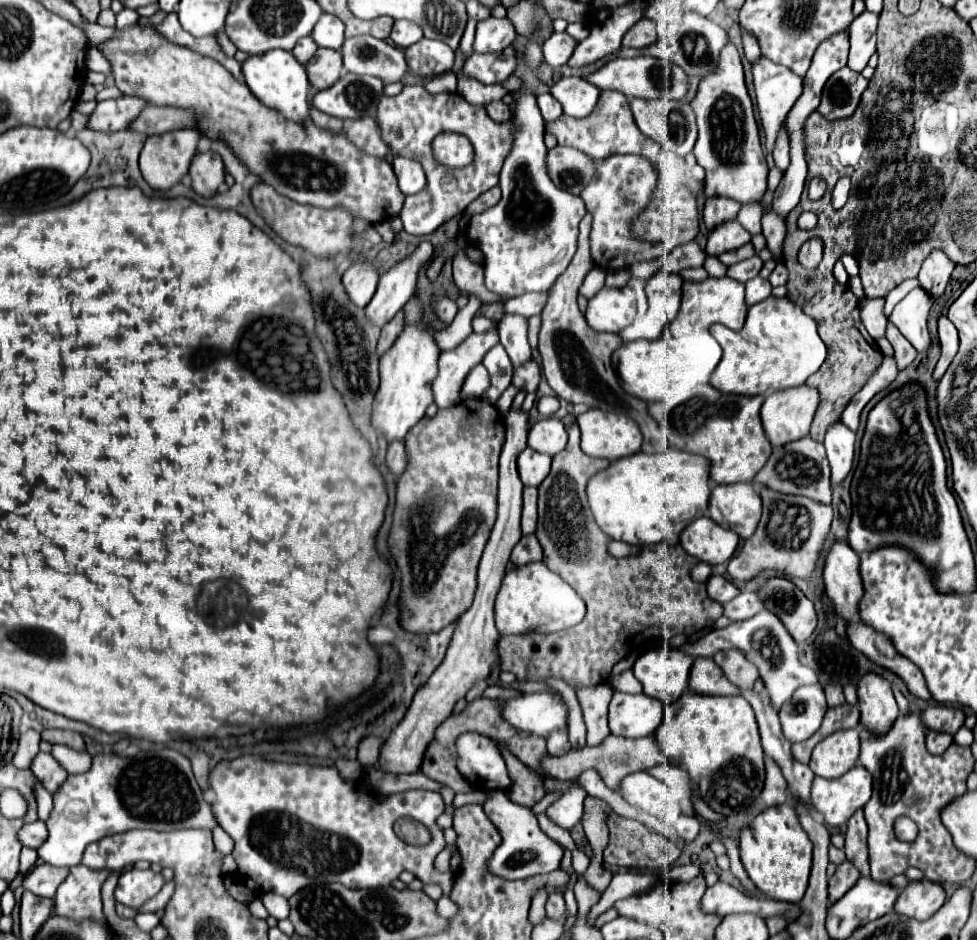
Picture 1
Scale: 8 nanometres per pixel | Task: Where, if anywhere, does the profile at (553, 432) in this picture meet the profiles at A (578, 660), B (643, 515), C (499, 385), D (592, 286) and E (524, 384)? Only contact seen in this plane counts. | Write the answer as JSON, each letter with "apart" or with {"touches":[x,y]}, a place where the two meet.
{"A":{"touches":[566,439]},"B":"apart","C":"apart","D":"apart","E":"apart"}

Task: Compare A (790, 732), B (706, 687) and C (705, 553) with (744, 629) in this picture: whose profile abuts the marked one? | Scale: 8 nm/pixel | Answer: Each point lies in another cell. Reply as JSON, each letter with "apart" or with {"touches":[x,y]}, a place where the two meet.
{"A":{"touches":[795,691]},"B":{"touches":[702,656]},"C":"apart"}

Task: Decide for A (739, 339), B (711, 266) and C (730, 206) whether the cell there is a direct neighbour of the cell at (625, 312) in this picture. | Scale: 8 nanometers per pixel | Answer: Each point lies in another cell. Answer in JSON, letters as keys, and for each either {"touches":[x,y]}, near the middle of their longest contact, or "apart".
{"A":"apart","B":"apart","C":"apart"}

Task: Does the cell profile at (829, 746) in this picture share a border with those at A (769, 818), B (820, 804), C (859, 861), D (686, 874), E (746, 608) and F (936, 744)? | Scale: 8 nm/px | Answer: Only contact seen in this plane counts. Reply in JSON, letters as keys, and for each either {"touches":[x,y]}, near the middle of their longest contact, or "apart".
{"A":"apart","B":{"touches":[837,777]},"C":"apart","D":"apart","E":"apart","F":"apart"}

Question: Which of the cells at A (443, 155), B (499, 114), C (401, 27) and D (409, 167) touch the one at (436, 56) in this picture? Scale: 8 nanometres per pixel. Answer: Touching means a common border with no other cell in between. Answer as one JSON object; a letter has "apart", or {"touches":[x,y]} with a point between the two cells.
{"A":"apart","B":"apart","C":{"touches":[414,43]},"D":"apart"}

